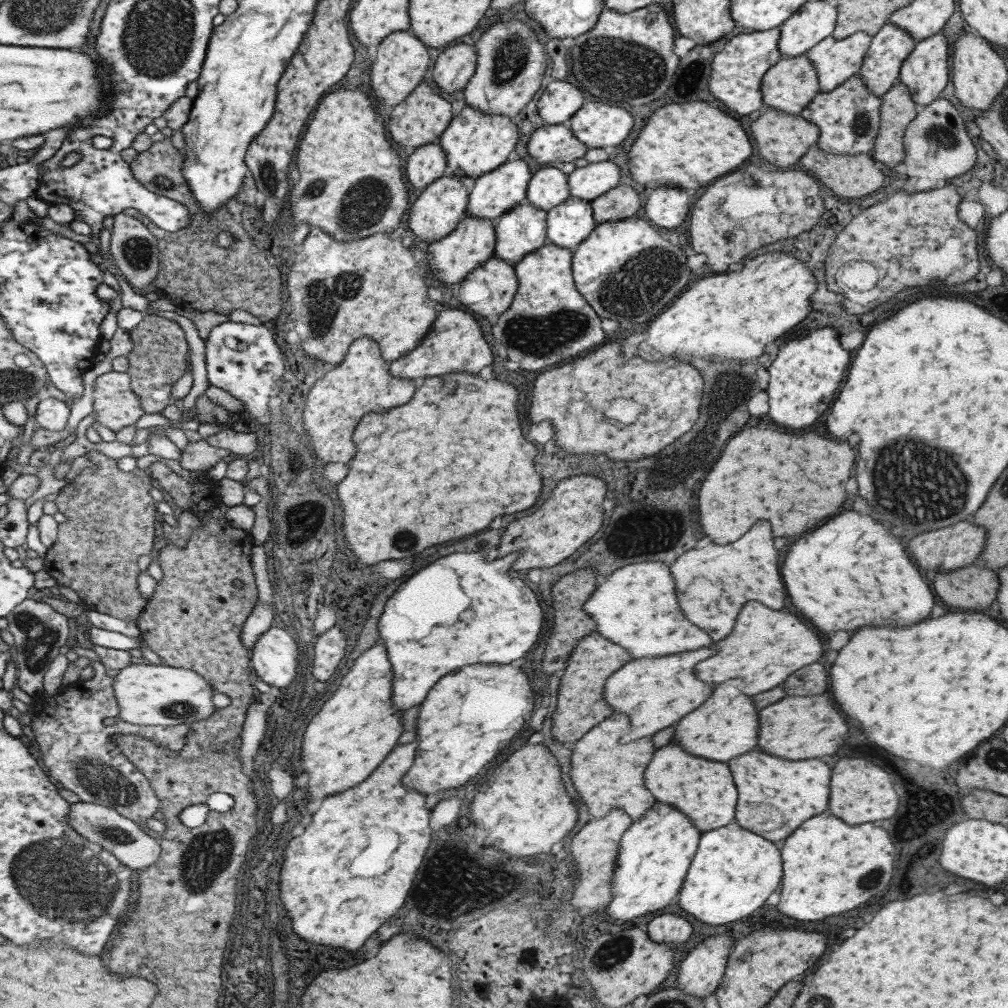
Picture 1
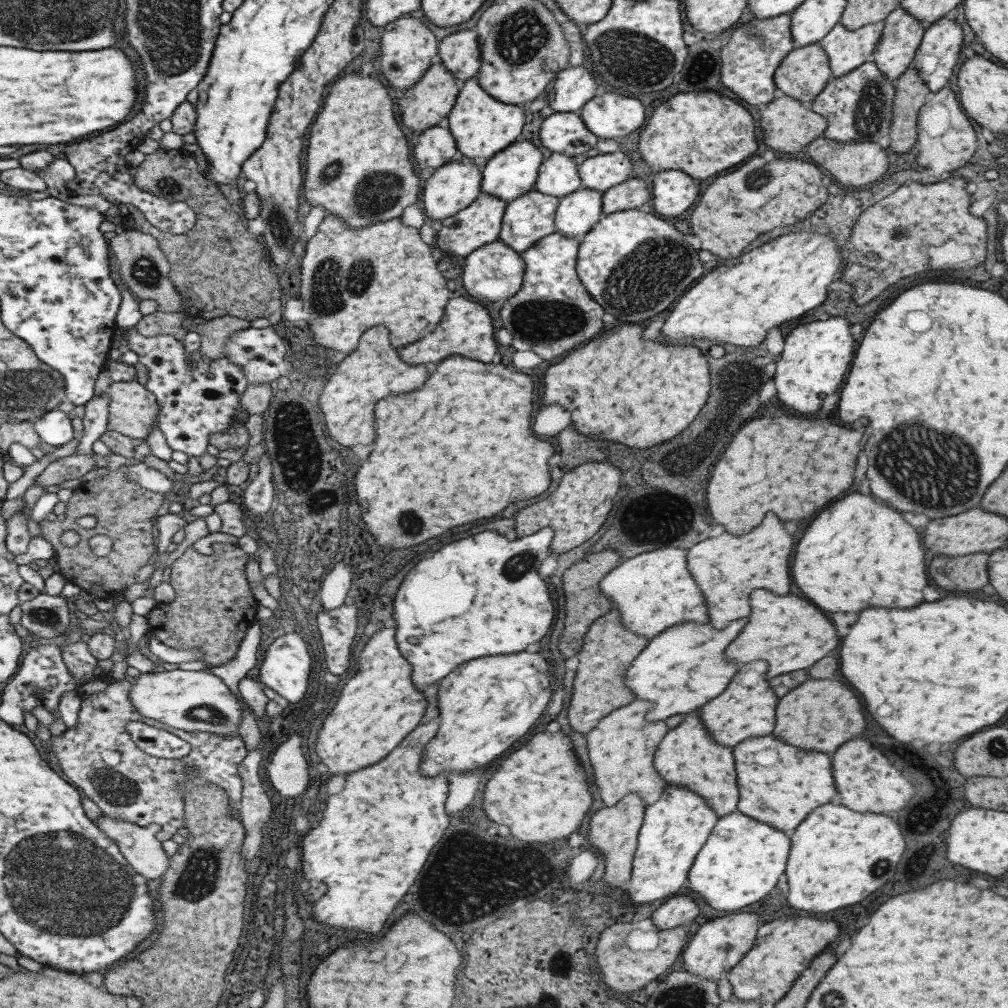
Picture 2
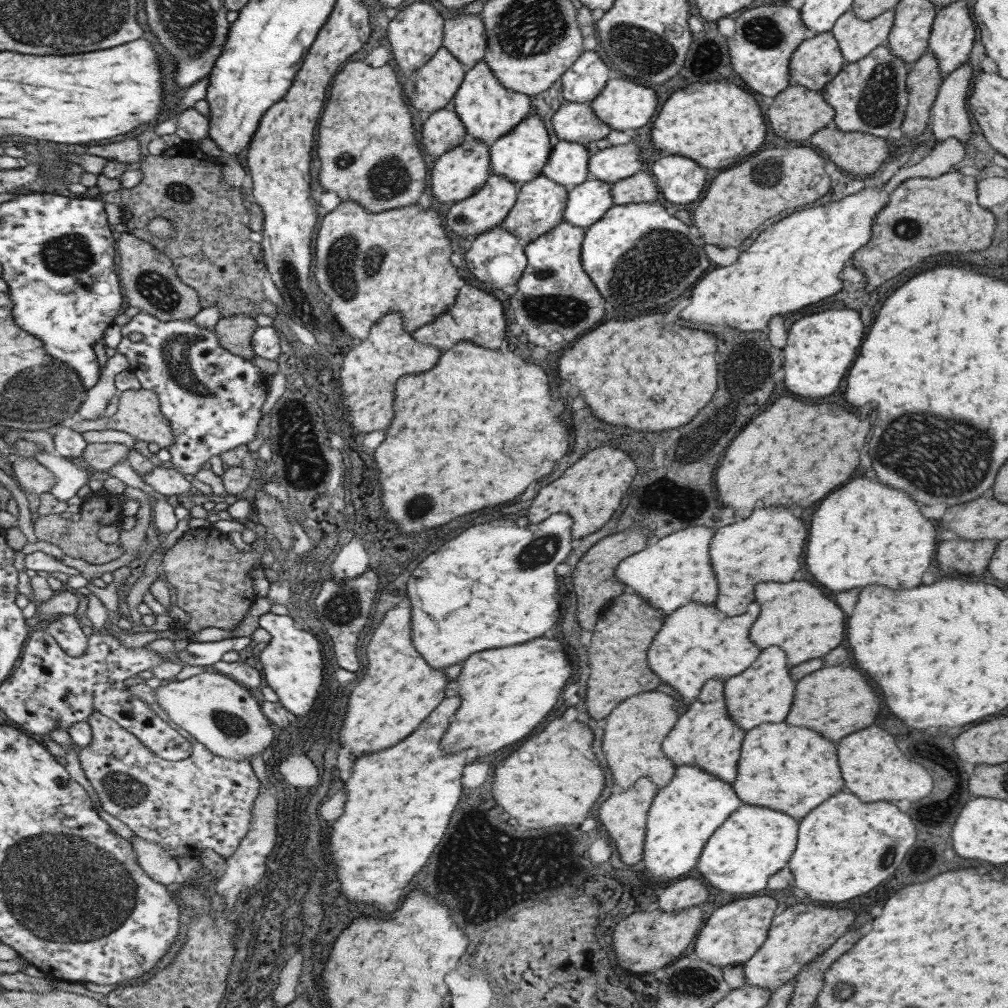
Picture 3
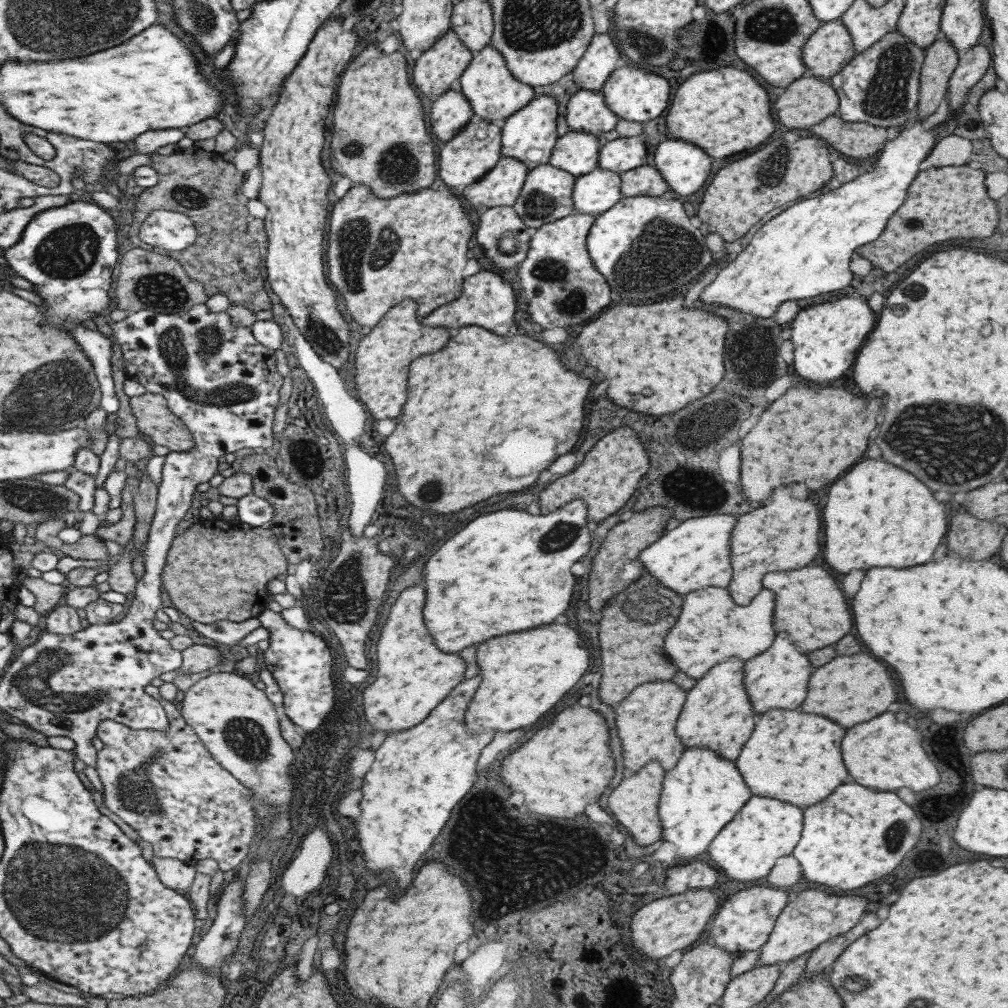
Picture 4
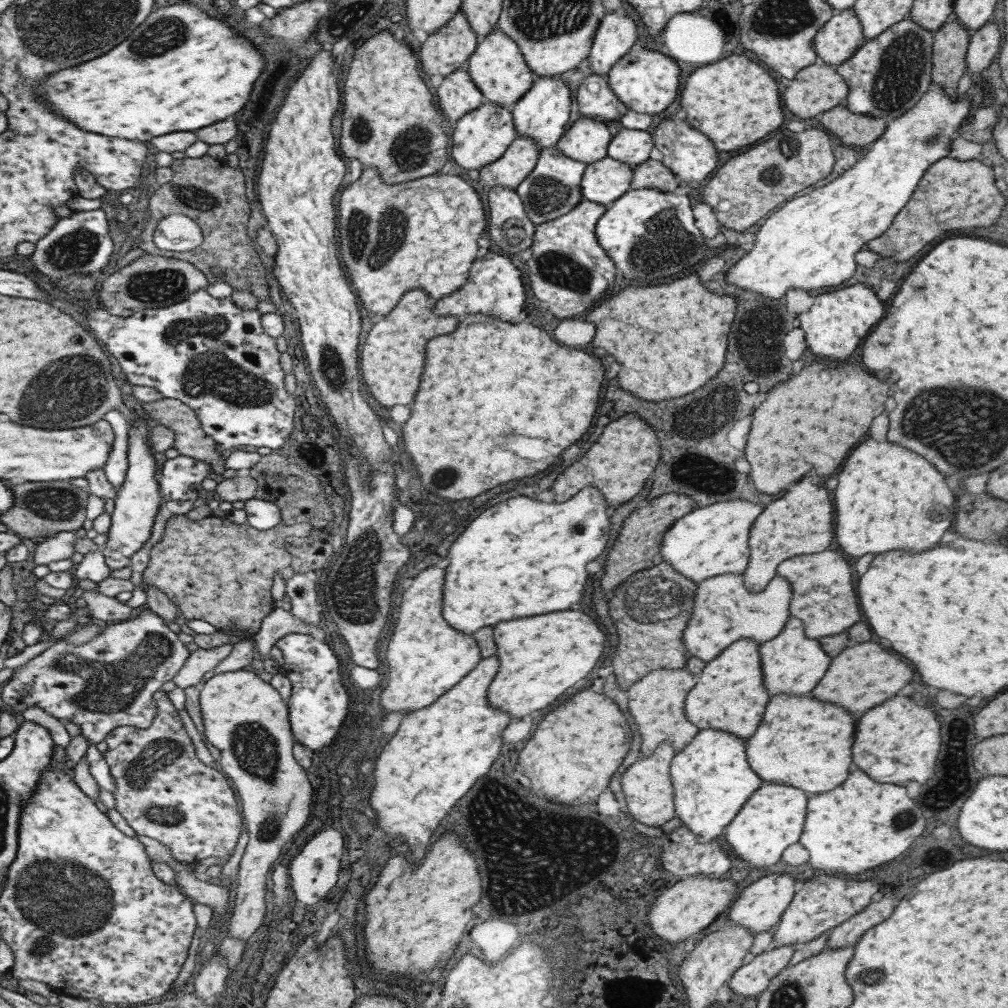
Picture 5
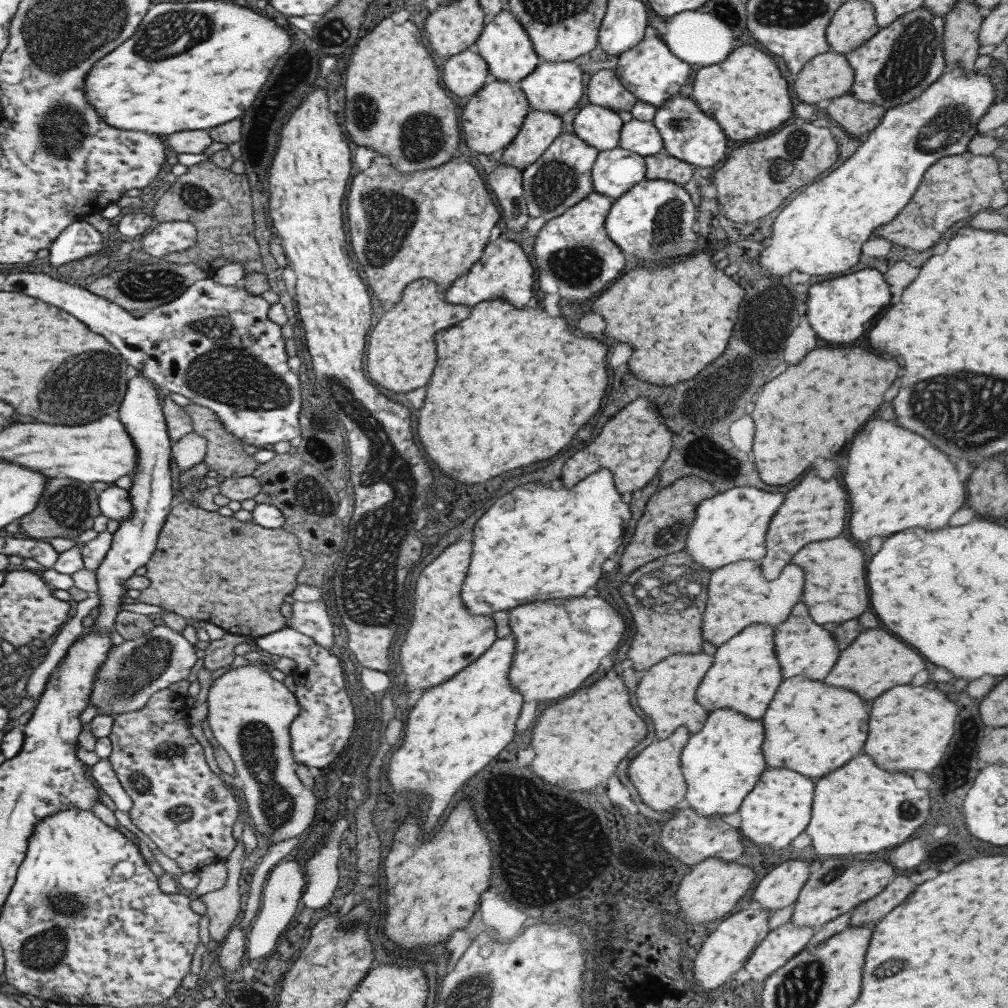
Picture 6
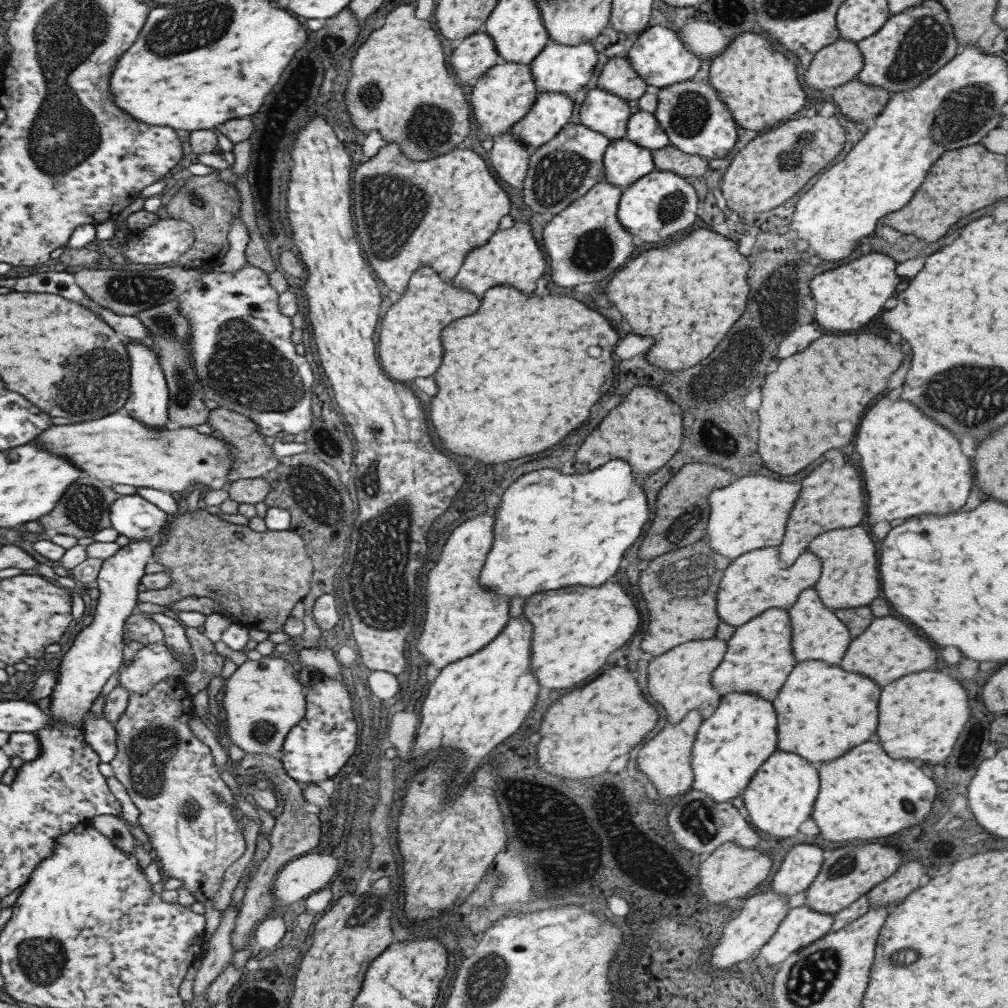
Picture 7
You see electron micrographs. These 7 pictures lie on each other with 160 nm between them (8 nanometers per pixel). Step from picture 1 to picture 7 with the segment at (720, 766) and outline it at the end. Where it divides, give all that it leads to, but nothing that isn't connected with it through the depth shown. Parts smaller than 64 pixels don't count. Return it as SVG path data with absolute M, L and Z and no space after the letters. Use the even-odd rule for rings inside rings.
M769 608L735 627L726 641L721 662L711 673L710 683L722 697L731 691L749 692L773 701L786 676L796 664L791 652L790 618L782 608Z

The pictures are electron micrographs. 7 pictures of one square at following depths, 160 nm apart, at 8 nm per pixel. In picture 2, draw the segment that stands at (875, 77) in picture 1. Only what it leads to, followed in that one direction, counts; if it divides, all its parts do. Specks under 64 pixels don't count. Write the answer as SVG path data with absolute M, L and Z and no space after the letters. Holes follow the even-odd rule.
M902 7L892 10L883 22L871 61L883 76L895 80L913 61L926 26Z

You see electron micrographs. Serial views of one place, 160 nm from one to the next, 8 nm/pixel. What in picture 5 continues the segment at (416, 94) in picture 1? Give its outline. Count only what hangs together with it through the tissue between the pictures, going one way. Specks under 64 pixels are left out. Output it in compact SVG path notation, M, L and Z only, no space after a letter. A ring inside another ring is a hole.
M461 10L439 30L429 34L420 44L419 64L435 82L443 76L463 67L471 56L479 38L467 25L467 19Z

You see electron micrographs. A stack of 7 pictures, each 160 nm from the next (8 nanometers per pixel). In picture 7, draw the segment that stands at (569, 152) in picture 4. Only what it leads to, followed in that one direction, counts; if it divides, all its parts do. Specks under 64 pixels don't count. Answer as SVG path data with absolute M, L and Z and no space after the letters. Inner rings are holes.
M597 86L587 92L579 108L579 122L605 138L623 138L629 118L627 101Z

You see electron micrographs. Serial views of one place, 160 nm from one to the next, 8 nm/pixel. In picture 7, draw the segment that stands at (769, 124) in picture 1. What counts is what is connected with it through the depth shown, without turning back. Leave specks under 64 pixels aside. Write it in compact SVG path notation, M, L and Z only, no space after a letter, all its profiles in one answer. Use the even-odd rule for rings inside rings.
M838 38L813 55L801 76L811 90L829 91L855 78L861 67L862 58L856 42Z

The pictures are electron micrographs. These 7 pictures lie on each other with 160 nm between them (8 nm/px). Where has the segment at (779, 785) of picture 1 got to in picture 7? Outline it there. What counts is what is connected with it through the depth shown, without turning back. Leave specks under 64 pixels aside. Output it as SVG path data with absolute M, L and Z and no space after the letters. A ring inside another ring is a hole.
M797 662L771 701L777 717L776 749L795 752L811 764L839 758L875 732L877 696L879 688L869 678L843 672L837 664Z

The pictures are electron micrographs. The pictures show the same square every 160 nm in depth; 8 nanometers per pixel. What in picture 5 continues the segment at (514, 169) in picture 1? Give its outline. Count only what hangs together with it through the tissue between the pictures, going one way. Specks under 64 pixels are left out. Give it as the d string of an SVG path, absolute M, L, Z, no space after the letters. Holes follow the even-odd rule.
M537 76L531 83L529 90L509 108L514 131L517 135L525 134L532 138L538 144L539 151L546 146L554 146L564 133L563 126L569 118L571 103L569 87L566 82L562 81L562 78Z

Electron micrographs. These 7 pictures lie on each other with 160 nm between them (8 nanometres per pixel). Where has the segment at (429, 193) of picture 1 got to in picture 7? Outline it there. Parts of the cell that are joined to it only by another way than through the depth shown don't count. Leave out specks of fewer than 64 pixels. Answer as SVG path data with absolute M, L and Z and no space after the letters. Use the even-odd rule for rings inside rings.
M497 62L483 76L472 83L468 104L471 105L471 120L488 137L507 132L518 120L521 120L531 108L537 96L537 89L531 78L529 64L516 62Z

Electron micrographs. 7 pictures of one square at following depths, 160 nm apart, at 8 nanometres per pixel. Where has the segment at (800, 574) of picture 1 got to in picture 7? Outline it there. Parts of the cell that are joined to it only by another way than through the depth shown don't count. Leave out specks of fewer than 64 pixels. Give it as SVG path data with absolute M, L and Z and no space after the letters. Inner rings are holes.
M881 398L879 402L875 402L867 412L865 416L861 418L859 422L859 428L857 428L857 434L855 434L855 452L859 456L859 472L863 474L863 488L865 488L865 494L867 494L867 522L869 524L877 524L877 522L891 522L891 520L907 520L907 518L913 518L913 516L919 516L919 514L949 514L949 512L955 512L957 508L961 508L969 496L969 490L974 483L974 471L972 470L971 458L965 458L959 450L959 442L953 438L951 432L943 430L941 426L937 426L933 420L925 418L915 406L911 406L909 402L905 400L887 400L887 398Z

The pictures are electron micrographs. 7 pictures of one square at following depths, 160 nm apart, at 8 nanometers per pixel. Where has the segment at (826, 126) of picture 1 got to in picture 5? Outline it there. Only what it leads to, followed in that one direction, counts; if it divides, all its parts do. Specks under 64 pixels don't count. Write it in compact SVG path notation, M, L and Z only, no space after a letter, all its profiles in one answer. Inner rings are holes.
M906 17L875 38L866 40L836 69L848 88L844 100L846 109L853 114L882 118L886 122L907 112L932 84L932 34L933 31L925 30Z

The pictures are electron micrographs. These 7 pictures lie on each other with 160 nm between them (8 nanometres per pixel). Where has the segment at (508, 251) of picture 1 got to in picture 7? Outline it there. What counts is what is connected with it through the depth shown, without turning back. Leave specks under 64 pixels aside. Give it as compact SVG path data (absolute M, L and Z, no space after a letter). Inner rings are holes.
M567 123L545 144L536 148L528 158L522 182L522 203L537 214L557 214L568 204L583 196L603 176L602 156L610 143L602 134L589 130L582 123Z

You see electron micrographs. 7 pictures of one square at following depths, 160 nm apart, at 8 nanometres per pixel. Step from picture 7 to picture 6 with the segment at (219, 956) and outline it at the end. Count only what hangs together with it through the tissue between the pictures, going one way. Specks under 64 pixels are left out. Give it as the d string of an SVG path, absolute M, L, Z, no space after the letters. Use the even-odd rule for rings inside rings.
M242 841L235 842L233 850L223 862L227 865L225 884L217 890L200 894L198 897L206 906L208 933L211 947L217 949L227 931L233 926L239 911L239 872L243 862L244 846Z

